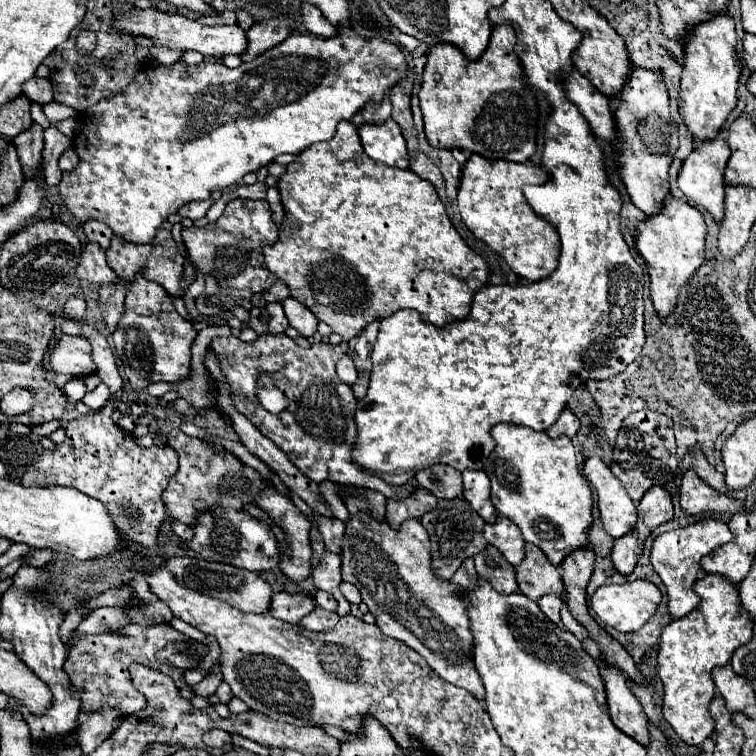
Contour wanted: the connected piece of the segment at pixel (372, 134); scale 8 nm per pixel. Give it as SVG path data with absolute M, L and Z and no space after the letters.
M388 119L382 125L364 125L358 129L364 151L370 159L406 169L410 165L410 155L402 131L394 119Z

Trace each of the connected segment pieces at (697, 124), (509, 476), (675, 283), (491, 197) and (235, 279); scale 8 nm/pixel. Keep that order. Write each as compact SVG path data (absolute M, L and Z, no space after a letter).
M722 13L708 23L700 23L690 37L684 53L684 71L680 79L680 115L696 141L716 139L728 115L736 107L736 89L740 63L736 51L736 31L730 15Z
M512 423L494 425L492 437L496 447L488 457L484 471L492 481L492 503L496 511L512 519L520 527L524 541L538 545L554 565L560 565L562 559L574 549L588 547L588 527L592 523L592 491L578 473L572 441L568 437L550 439L546 433Z
M672 195L666 197L664 209L648 217L644 223L638 225L636 235L636 249L646 261L648 275L650 275L650 295L656 313L666 319L672 313L672 307L676 307L676 299L680 295L680 287L688 283L688 279L696 273L696 269L704 263L704 239L706 239L706 225L704 217L688 205L684 199L676 199Z
M478 153L462 167L462 179L458 187L458 209L464 225L484 241L492 251L496 251L516 275L528 281L540 281L556 269L560 241L556 229L538 219L532 207L526 203L522 187L542 185L548 181L548 173L536 165L512 163L512 161L492 161Z
M234 199L226 205L224 215L218 221L208 223L204 227L182 229L182 239L194 265L202 273L212 275L218 281L220 291L214 297L218 297L220 303L218 305L206 303L206 307L218 309L238 307L240 301L250 301L252 295L270 289L270 285L276 281L276 277L264 265L262 255L262 249L266 245L276 243L278 239L278 227L270 217L270 207L264 199L262 201Z

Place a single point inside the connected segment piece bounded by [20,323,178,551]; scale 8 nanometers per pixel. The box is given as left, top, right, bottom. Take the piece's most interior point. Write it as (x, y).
(97, 457)

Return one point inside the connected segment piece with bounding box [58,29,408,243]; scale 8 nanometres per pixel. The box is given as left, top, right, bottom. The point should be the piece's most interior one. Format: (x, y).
(178, 133)

